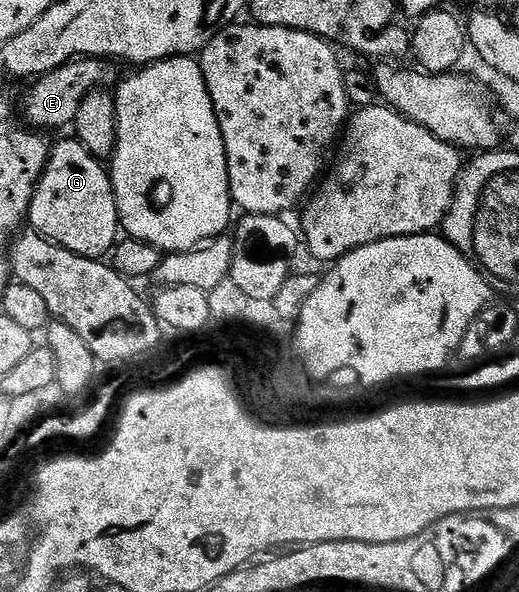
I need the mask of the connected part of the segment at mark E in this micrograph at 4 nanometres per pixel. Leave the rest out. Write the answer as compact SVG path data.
M79 58L60 66L55 72L37 77L26 92L25 119L38 130L69 129L76 118L76 110L80 110L80 102L84 102L88 94L113 89L119 83L118 68L119 65L109 58Z

